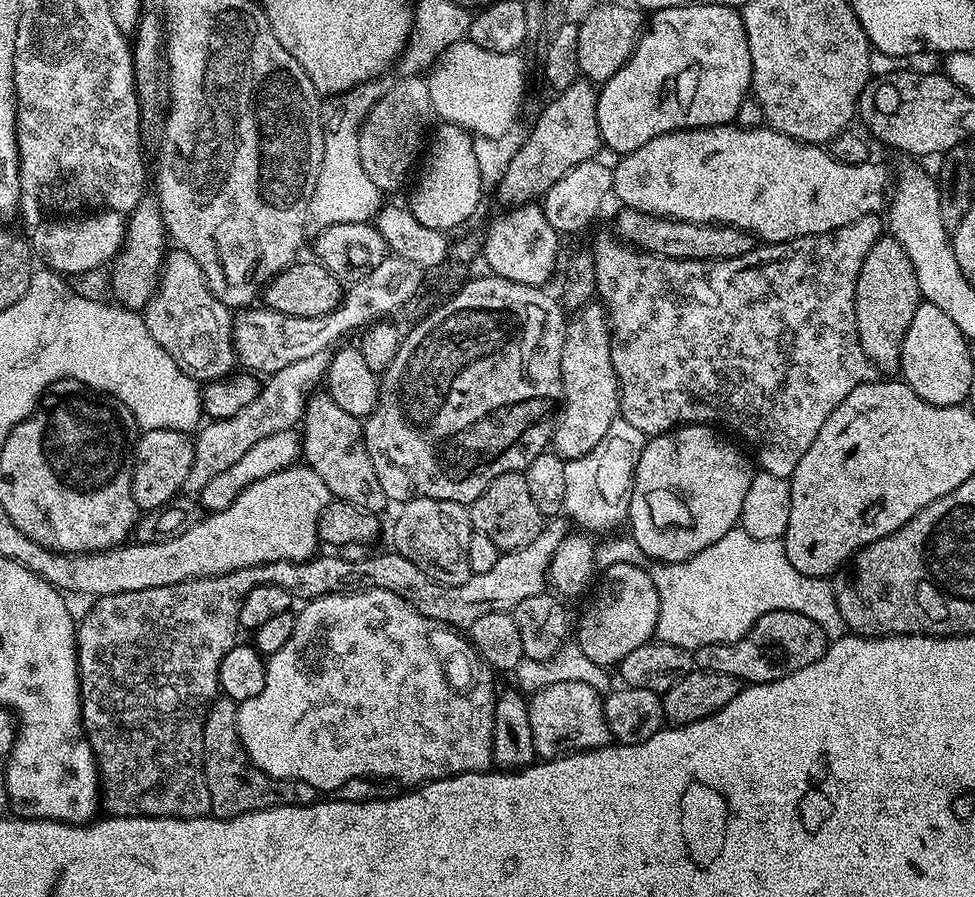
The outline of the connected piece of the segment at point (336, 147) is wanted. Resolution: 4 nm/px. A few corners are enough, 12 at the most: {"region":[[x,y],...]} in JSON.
{"region":[[367,80],[335,97],[308,207],[317,229],[369,223],[382,193],[362,170],[360,128],[390,90]]}

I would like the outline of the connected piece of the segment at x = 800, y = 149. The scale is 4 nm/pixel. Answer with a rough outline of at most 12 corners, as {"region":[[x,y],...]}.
{"region":[[773,128],[621,155],[623,207],[781,244],[885,211],[880,164]]}

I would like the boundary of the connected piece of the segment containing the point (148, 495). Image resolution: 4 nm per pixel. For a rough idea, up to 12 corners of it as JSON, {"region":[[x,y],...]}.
{"region":[[144,430],[132,461],[140,510],[164,507],[194,462],[187,432]]}

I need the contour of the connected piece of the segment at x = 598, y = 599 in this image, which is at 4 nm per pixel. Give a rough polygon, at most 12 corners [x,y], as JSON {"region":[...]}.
{"region":[[614,563],[574,634],[619,665],[655,635],[660,595],[639,563]]}

